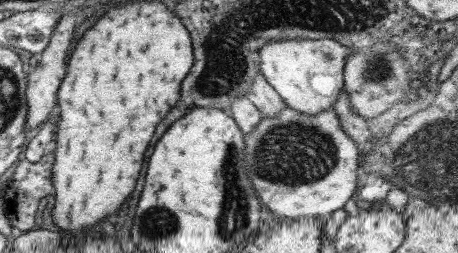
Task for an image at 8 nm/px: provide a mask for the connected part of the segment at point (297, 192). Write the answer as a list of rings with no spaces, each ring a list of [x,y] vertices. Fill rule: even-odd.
[[[285,106],[275,116],[263,118],[253,132],[243,136],[245,164],[259,204],[284,220],[330,215],[342,208],[357,188],[357,149],[341,130],[331,106],[319,114],[301,114]]]

